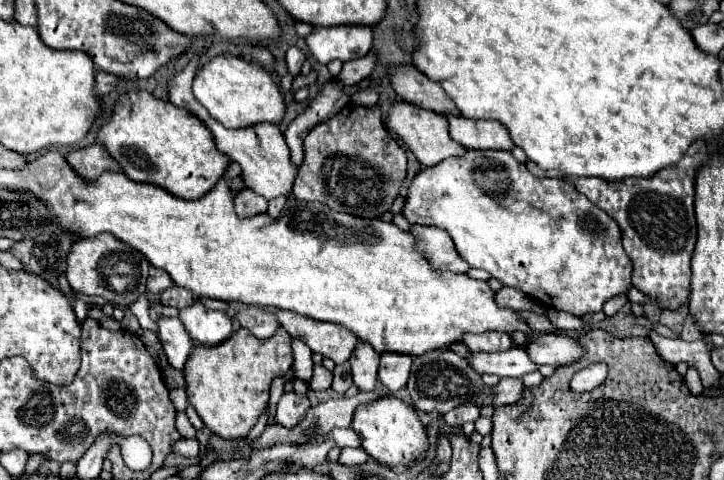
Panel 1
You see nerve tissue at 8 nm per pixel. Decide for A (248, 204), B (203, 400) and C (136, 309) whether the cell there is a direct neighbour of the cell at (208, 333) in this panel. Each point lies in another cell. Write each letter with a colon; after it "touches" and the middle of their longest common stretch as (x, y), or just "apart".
A: apart
B: touches (219, 342)
C: apart

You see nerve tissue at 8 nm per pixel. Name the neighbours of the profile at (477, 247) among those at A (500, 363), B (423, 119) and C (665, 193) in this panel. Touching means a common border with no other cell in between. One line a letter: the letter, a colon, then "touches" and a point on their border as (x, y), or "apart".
A: apart
B: touches (445, 159)
C: touches (613, 219)

